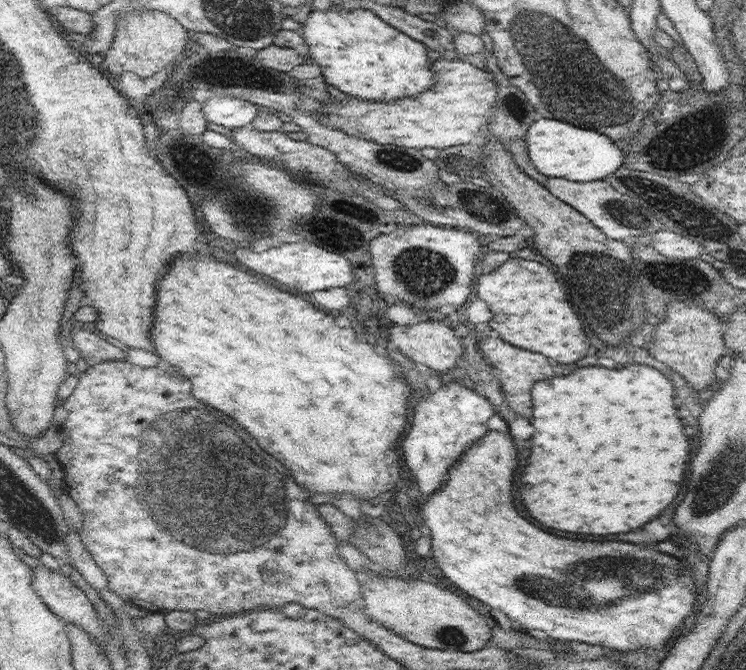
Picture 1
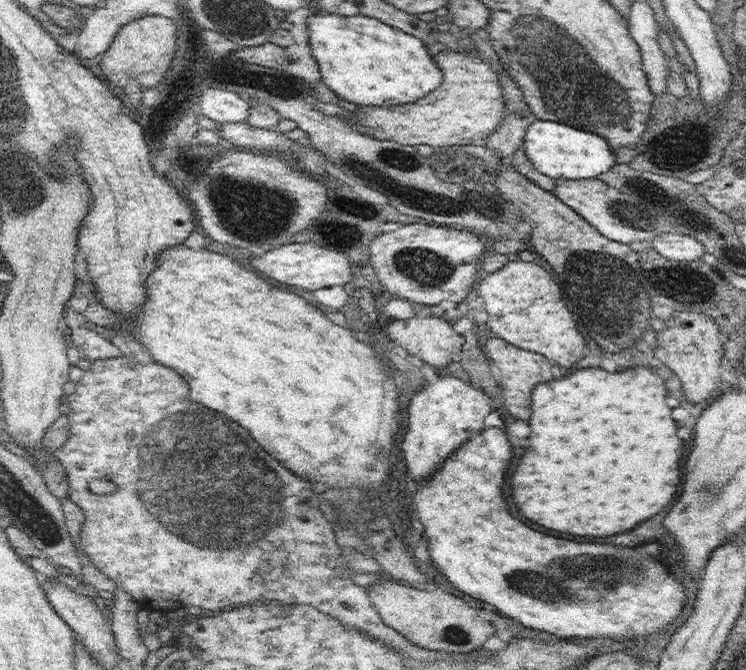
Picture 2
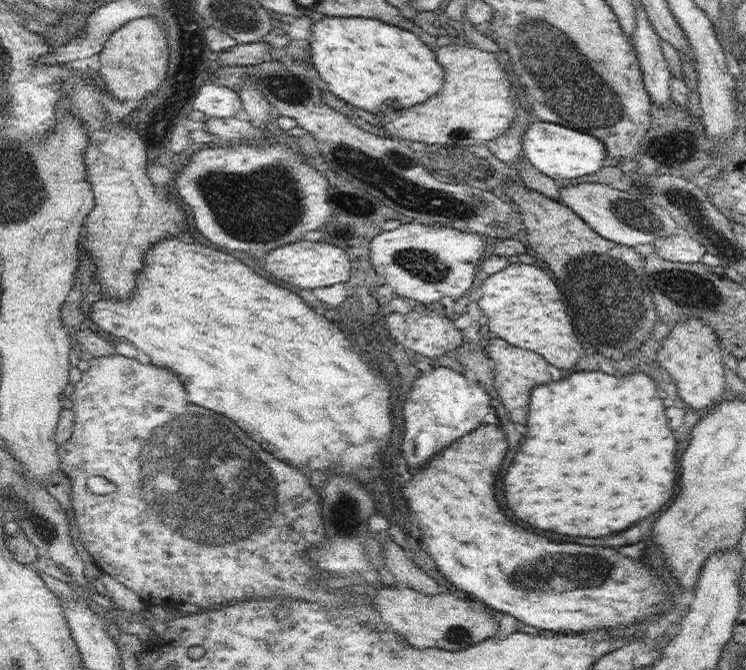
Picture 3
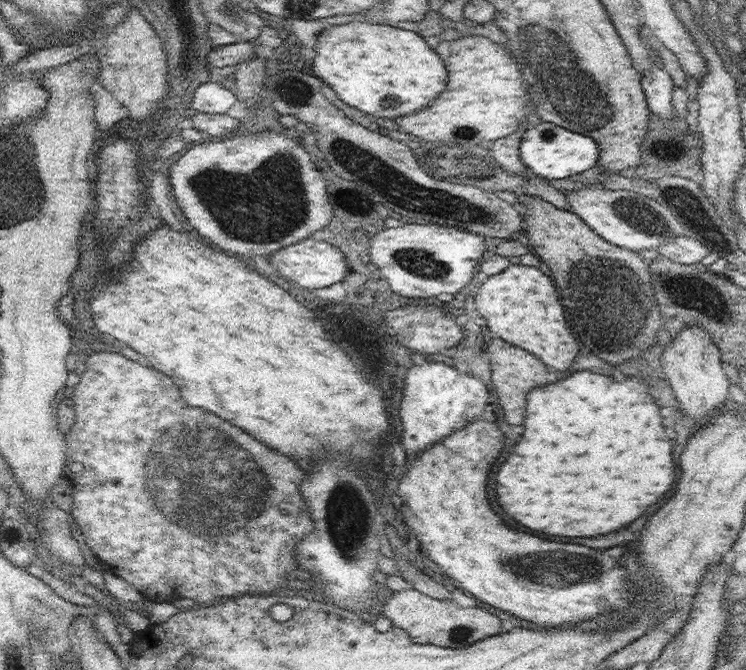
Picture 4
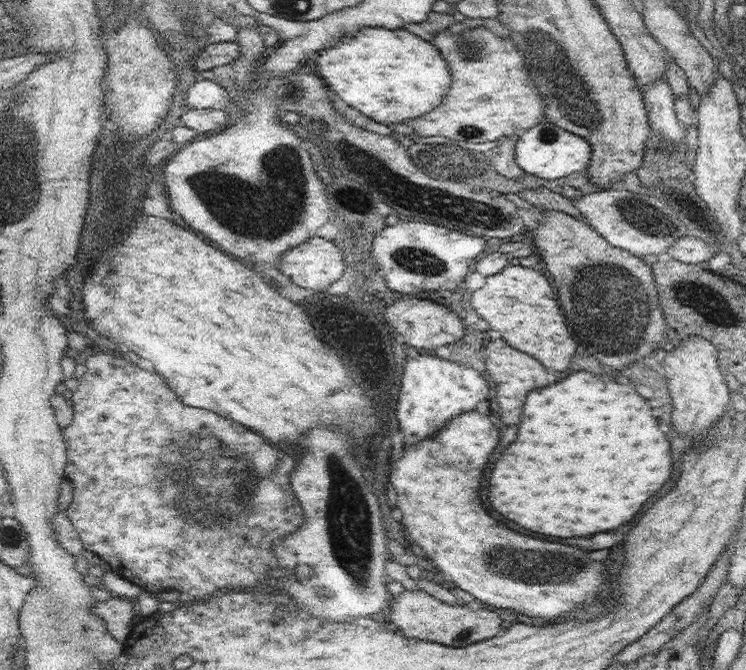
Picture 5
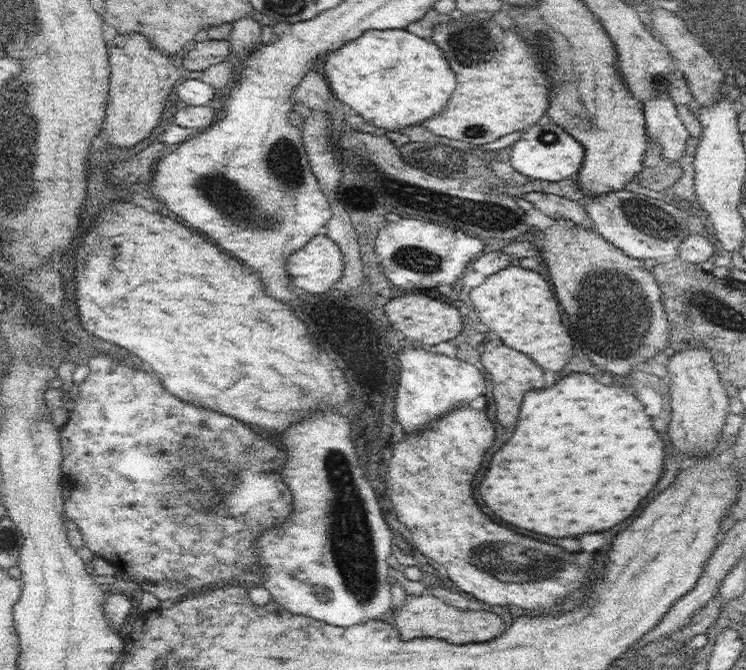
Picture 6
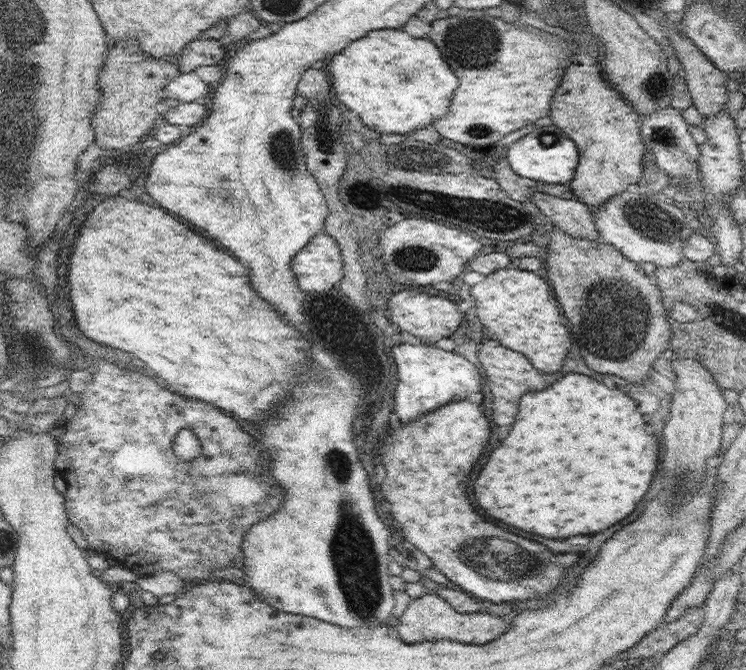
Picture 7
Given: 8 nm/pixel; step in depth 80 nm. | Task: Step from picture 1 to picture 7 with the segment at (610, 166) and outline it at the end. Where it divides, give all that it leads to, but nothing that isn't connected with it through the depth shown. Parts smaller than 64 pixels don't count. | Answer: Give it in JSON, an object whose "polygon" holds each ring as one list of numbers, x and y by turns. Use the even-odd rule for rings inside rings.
{"polygon":[[542,118,536,122,536,129,522,136,506,148,506,160,512,170,520,176,532,179,534,182,564,184,575,177,579,163,579,150,576,143,561,129,556,128,550,118]]}

